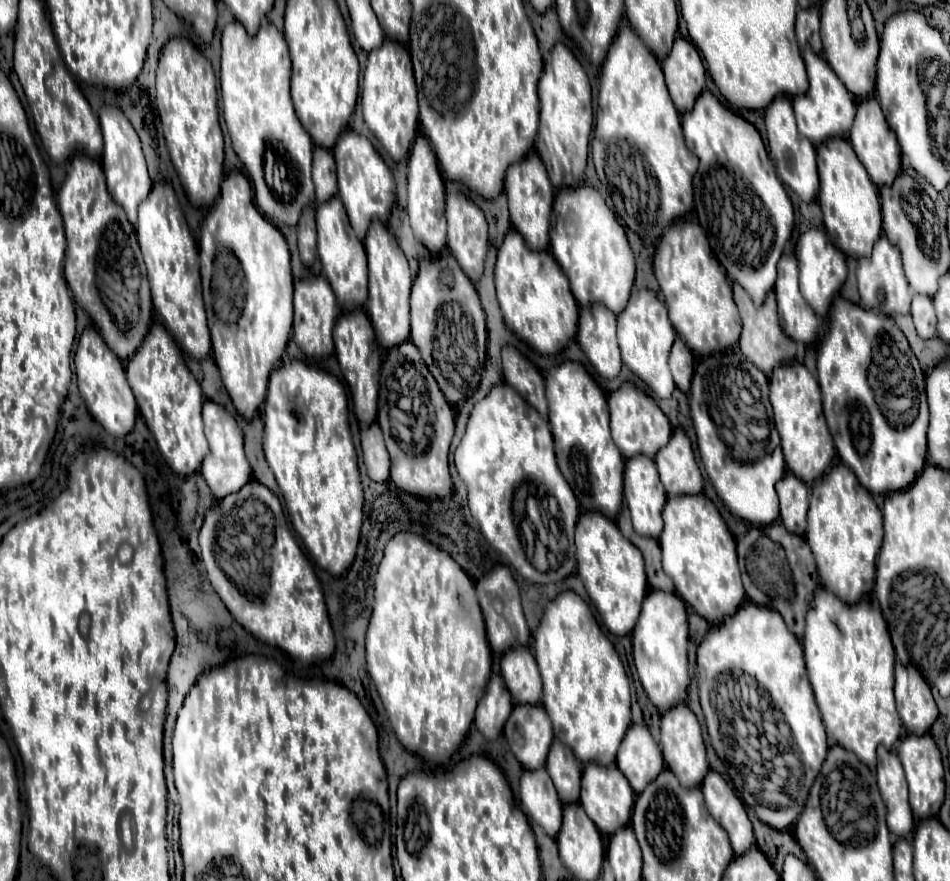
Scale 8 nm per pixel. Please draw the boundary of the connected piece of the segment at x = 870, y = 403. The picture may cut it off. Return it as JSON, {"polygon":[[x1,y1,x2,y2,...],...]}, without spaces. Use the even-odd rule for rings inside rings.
{"polygon":[[837,297,825,337,821,339,819,353,817,353,817,373,819,373,819,387,823,395,823,415,827,419,827,425,833,433,835,447,839,453,839,459,845,467,849,467,859,483,875,495,887,495,893,491,907,489,913,479,923,471,925,459,927,459,927,429,929,424,928,408,923,413,919,411,913,425,897,431,885,423,885,417,881,415,875,399,873,389,869,387,865,379,865,371,869,367,869,355,871,355,871,339,877,339,877,335,886,333,893,343,903,345,903,349,909,349,909,343,893,319,877,311,861,309,843,297]]}

